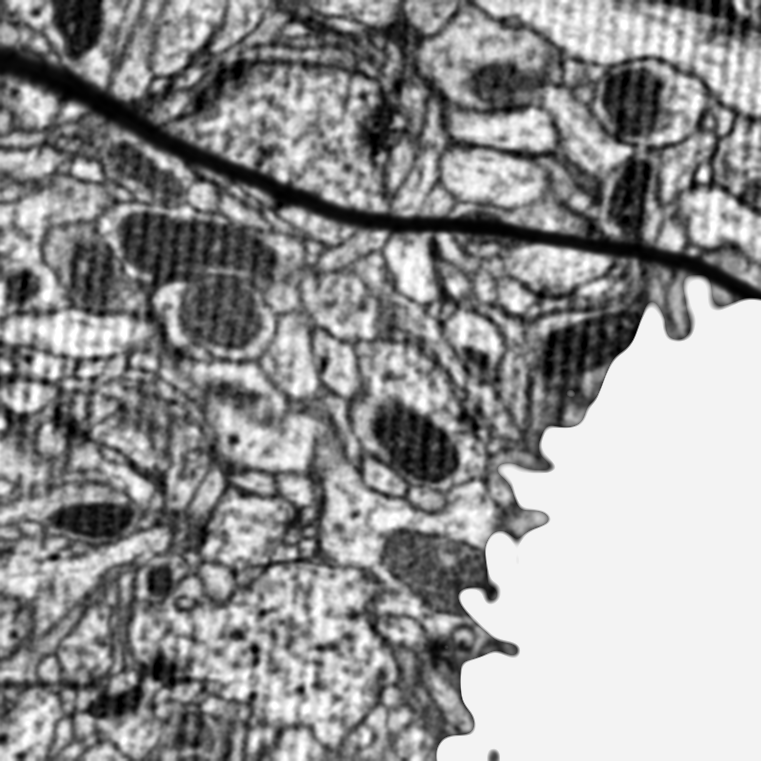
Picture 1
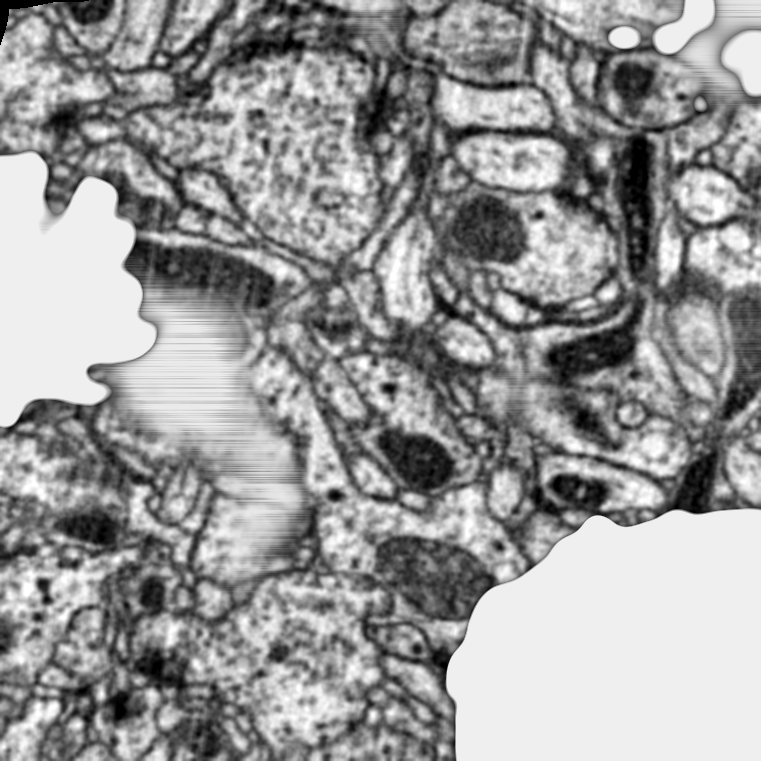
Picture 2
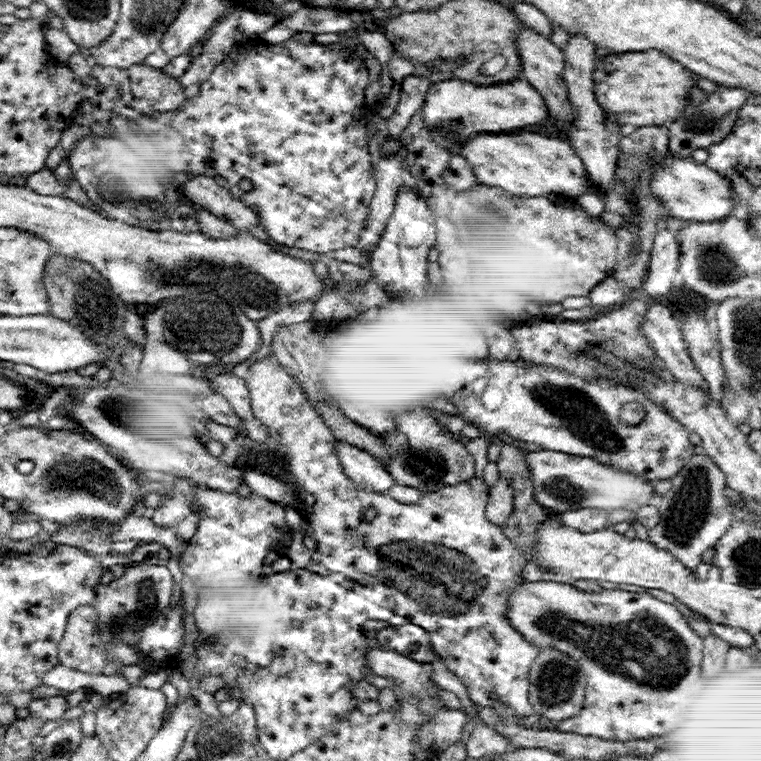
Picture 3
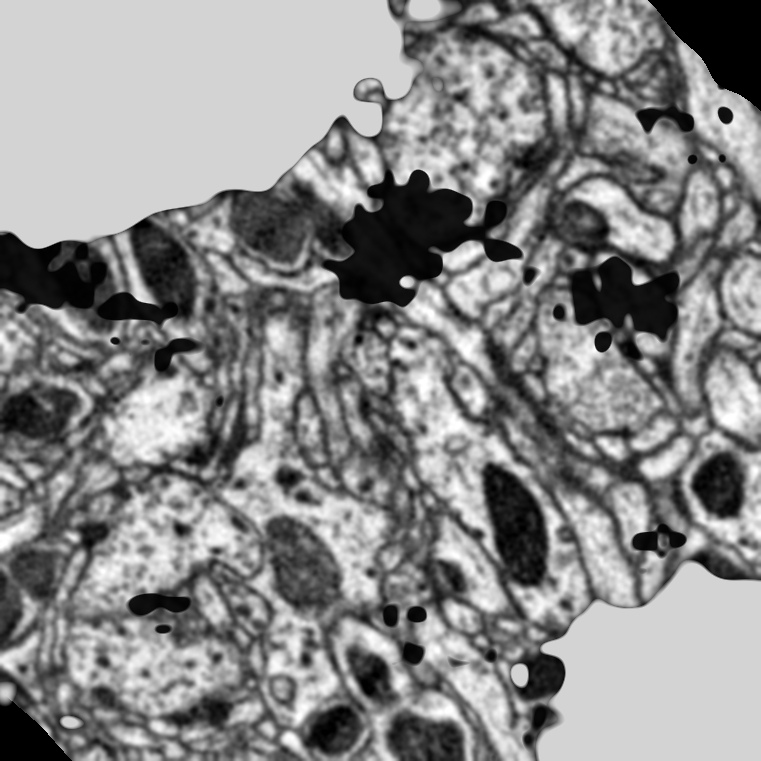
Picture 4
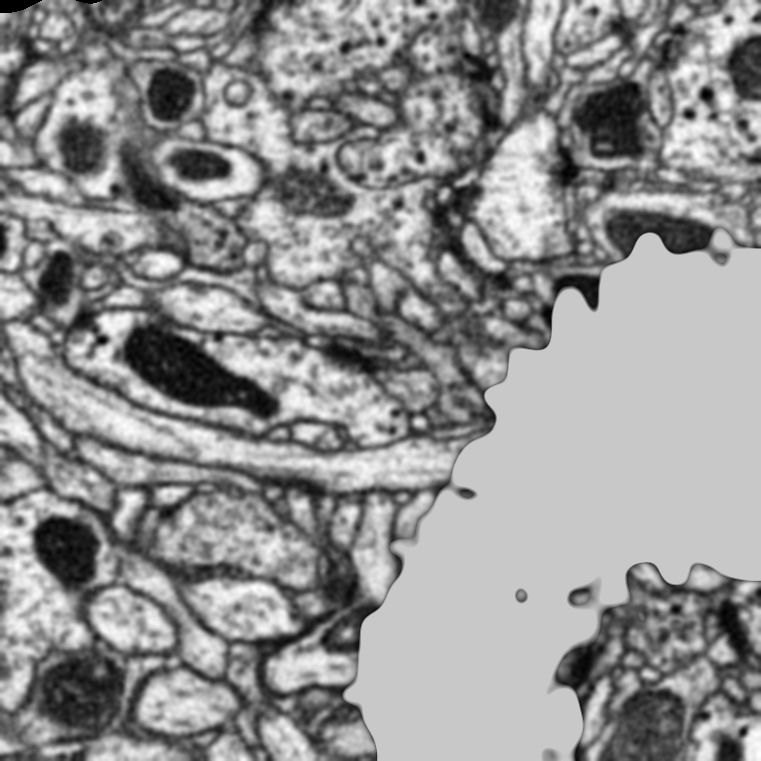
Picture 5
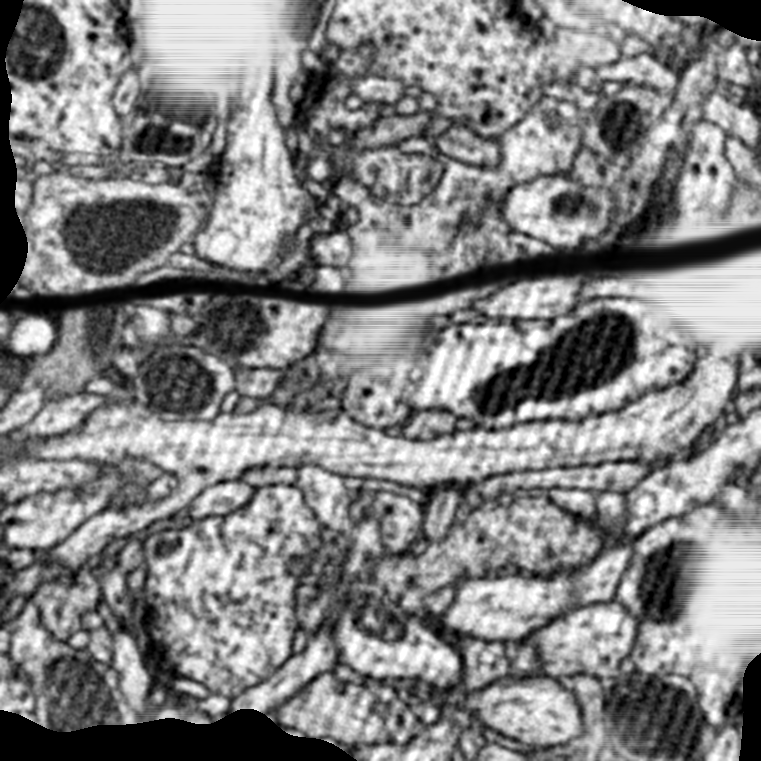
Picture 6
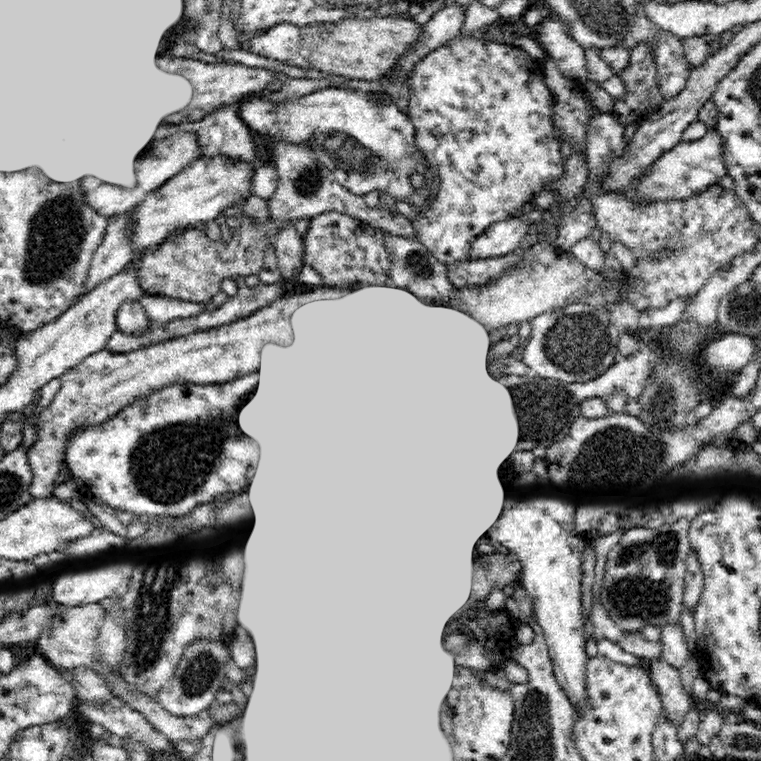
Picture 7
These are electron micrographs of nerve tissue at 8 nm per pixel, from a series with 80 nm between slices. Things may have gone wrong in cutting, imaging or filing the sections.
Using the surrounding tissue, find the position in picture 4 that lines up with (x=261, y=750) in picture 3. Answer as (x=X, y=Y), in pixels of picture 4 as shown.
(x=62, y=603)

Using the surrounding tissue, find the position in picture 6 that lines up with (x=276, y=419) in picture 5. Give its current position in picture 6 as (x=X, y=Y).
(x=478, y=411)

